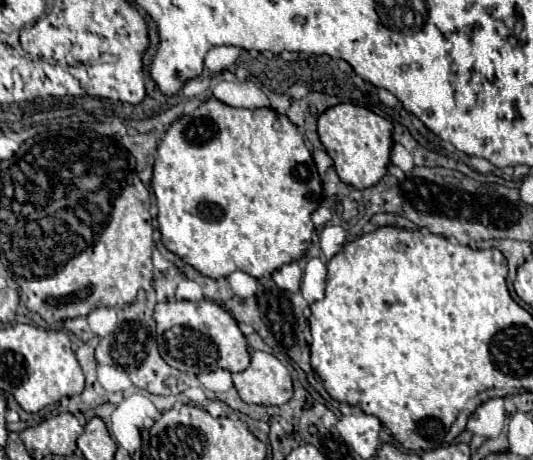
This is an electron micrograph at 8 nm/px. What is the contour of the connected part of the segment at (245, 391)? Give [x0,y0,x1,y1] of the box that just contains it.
[232,351,292,405]

